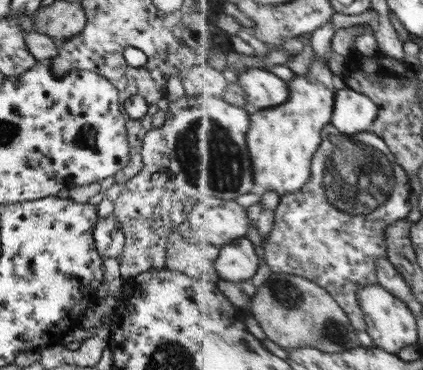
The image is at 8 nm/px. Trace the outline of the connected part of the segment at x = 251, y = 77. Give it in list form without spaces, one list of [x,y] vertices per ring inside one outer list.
[[[252,68],[239,81],[246,90],[248,101],[255,110],[282,106],[291,97],[291,84],[266,68]]]

